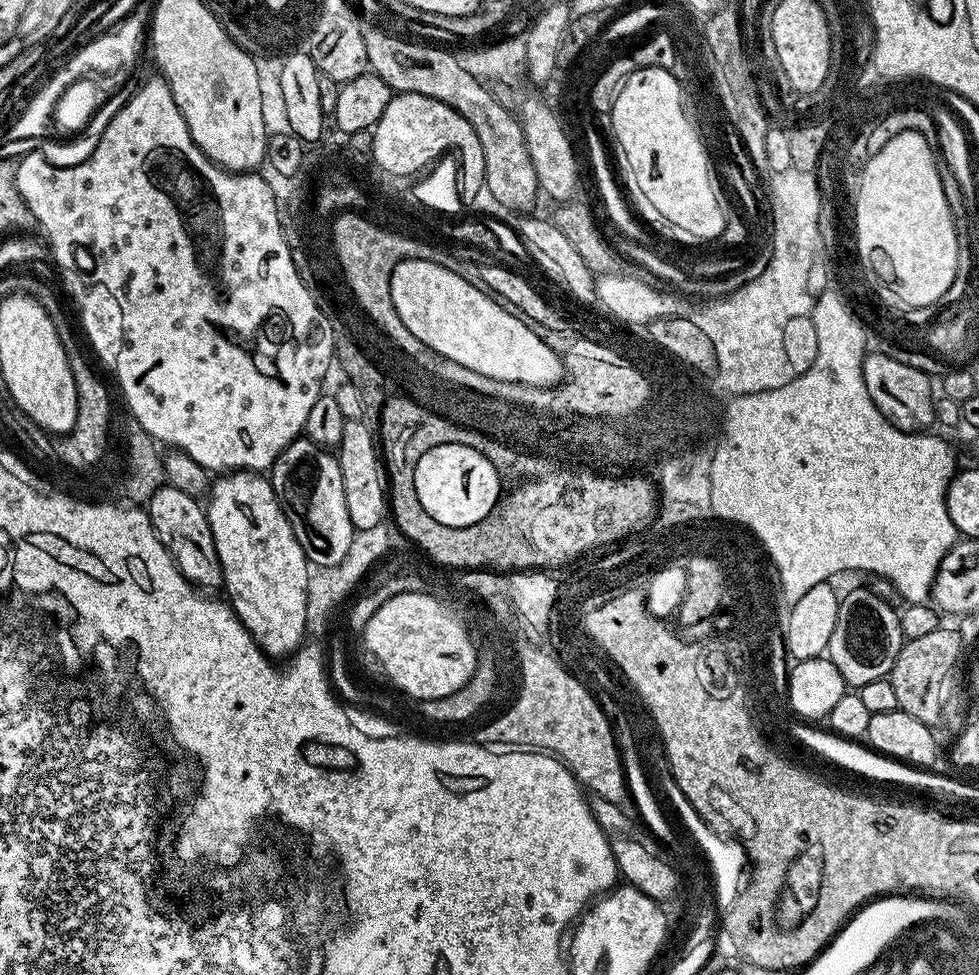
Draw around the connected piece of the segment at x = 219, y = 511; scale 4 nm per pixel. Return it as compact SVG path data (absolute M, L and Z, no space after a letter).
M237 470L217 477L210 486L208 492L209 502L206 502L205 511L209 526L211 528L217 556L221 564L223 589L226 590L228 602L232 610L236 613L239 620L243 623L245 629L252 636L252 640L259 645L270 658L286 658L303 645L303 636L307 633L307 584L308 575L310 573L310 565L305 557L305 552L298 545L298 540L294 536L289 520L286 518L283 510L281 510L280 503L277 502L277 496L273 492L271 481L255 472L246 472Z

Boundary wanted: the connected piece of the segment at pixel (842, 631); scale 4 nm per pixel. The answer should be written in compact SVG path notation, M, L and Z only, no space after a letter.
M854 589L838 606L838 622L830 634L826 658L838 666L845 685L859 690L866 682L883 680L898 658L905 636L900 626L900 612L882 598L875 597L868 589Z

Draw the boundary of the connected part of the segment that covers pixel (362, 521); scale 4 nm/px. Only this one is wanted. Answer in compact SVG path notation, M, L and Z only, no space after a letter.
M363 419L347 421L342 430L338 447L338 459L342 470L342 490L346 494L346 510L350 510L350 522L357 533L372 532L389 515L386 495L386 472L382 467L382 452L377 437L368 429Z

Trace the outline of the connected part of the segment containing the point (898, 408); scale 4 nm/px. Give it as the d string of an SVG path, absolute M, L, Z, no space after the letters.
M869 351L864 358L862 378L866 382L866 390L878 406L878 410L895 428L903 432L924 432L934 424L934 393L930 376L922 370L906 366L898 359L887 354Z

